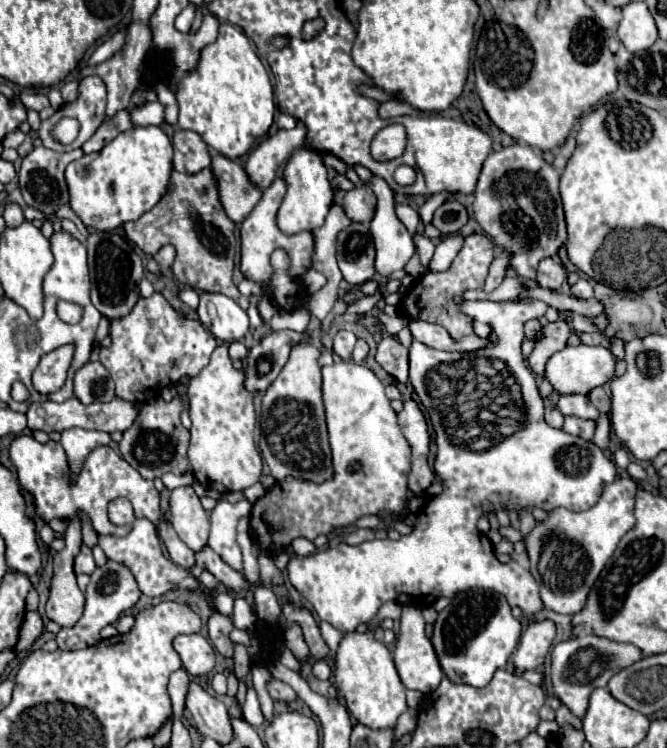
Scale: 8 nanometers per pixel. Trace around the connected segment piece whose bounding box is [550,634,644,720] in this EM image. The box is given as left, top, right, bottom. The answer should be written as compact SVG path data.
M580 634L576 638L560 642L552 650L552 674L550 674L550 678L552 678L554 694L572 714L576 714L576 718L582 720L586 710L588 710L588 698L590 698L592 690L606 686L608 680L618 670L638 662L640 658L644 658L644 656L636 646L624 644L624 642L618 644L618 642L612 642L608 638L600 638L594 634Z

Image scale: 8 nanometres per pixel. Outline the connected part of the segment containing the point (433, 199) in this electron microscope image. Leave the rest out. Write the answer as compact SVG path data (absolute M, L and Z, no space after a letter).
M434 194L434 196L430 196L422 206L420 206L420 210L418 210L418 214L420 214L420 218L422 218L422 224L426 226L426 224L430 224L432 222L432 214L434 214L434 210L448 198L450 194Z

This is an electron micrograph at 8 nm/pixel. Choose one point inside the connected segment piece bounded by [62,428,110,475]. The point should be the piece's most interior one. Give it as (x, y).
(78, 443)

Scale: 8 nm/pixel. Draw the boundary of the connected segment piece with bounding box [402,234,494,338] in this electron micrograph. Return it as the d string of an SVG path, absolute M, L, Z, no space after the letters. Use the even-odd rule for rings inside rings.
M482 234L468 236L464 240L462 250L454 258L450 270L446 270L446 272L430 272L430 274L418 278L414 288L410 292L406 292L404 302L402 302L404 314L414 318L414 320L426 320L426 322L440 324L454 338L462 338L462 336L470 334L472 332L472 318L468 318L468 316L464 316L460 312L462 292L484 286L484 280L488 276L488 268L490 268L492 260L494 260L494 246L492 246L490 238L486 238ZM408 294L410 294L412 302L408 302ZM414 300L416 300L416 304L414 304Z

